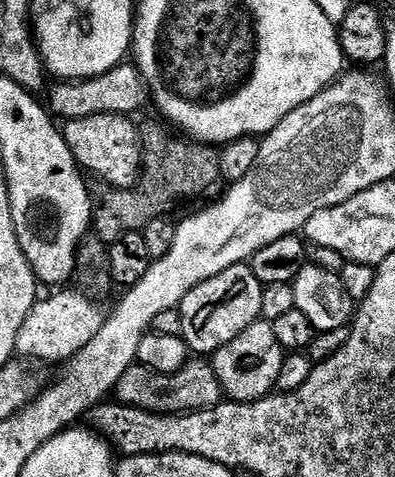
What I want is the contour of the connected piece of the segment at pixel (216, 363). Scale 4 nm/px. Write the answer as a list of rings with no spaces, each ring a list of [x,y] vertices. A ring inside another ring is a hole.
[[[260,318],[245,330],[241,330],[241,334],[233,338],[233,342],[221,346],[221,350],[213,353],[209,363],[228,401],[252,404],[254,400],[265,398],[275,388],[284,357],[285,350],[281,342],[277,342],[277,334],[273,334],[271,320]]]

